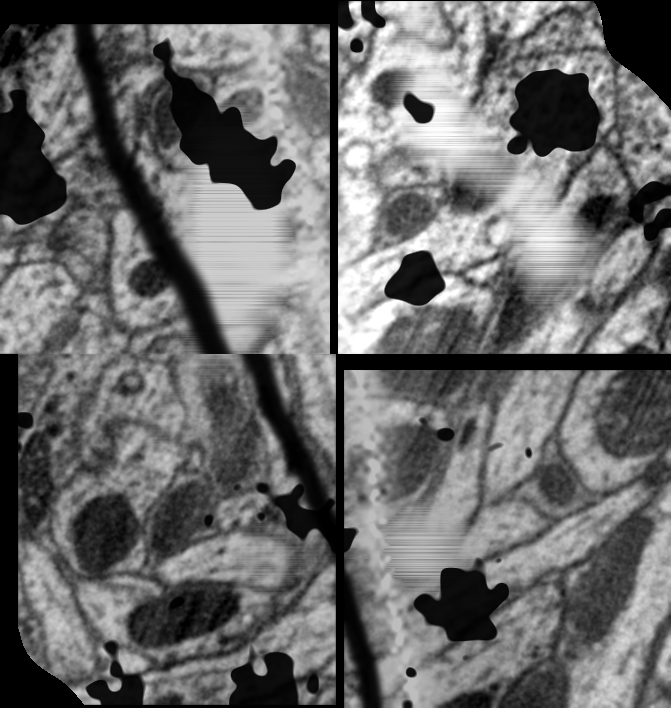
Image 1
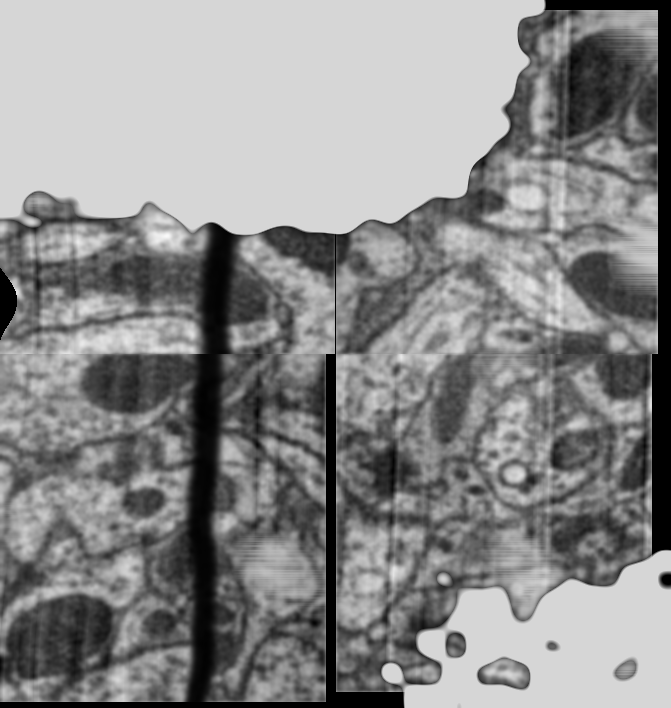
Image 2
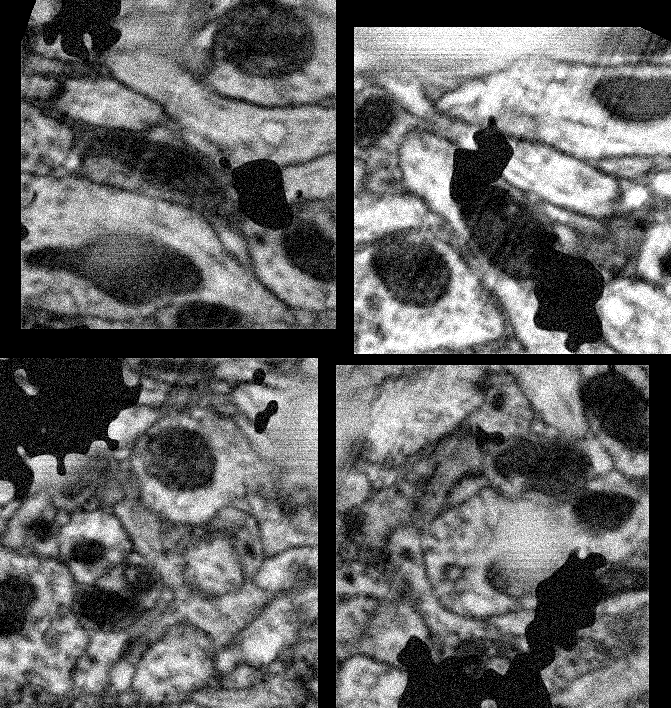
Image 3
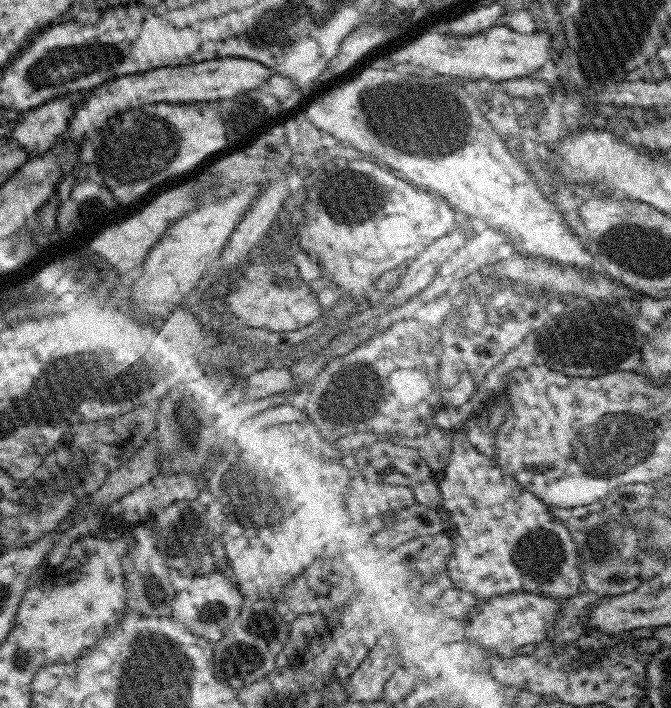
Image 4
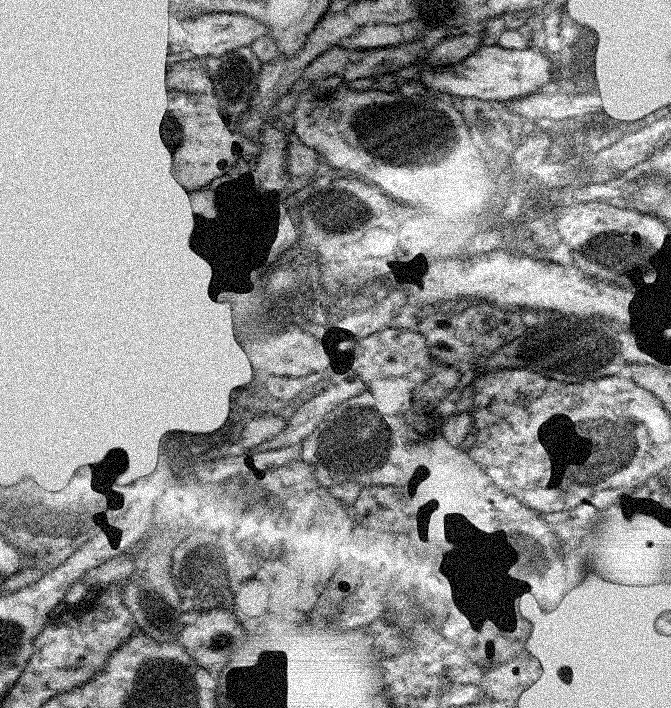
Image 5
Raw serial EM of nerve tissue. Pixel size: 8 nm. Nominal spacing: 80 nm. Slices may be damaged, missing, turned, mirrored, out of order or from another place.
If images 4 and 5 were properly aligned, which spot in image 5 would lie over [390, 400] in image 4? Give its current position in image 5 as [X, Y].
[391, 445]

